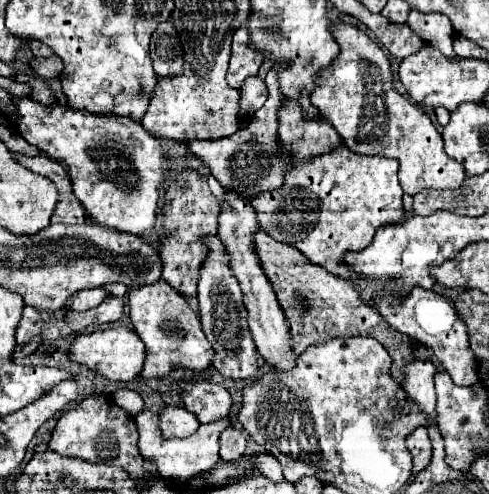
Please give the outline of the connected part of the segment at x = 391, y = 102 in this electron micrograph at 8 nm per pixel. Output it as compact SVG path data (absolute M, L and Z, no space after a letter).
M333 21L329 29L341 51L331 65L317 75L317 89L311 93L311 103L319 113L329 117L349 149L363 155L397 159L405 193L415 195L425 189L457 189L465 179L463 165L445 153L443 139L429 115L395 91L391 63L383 49L351 23Z

